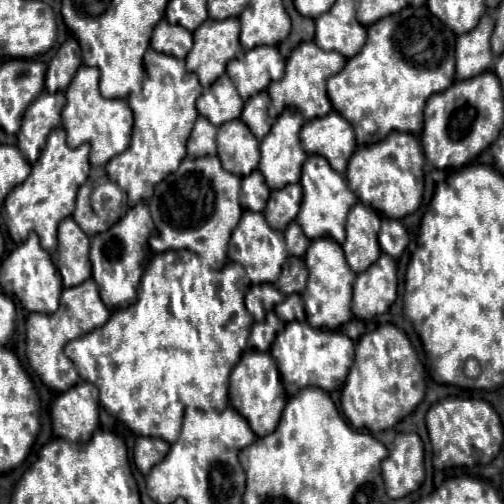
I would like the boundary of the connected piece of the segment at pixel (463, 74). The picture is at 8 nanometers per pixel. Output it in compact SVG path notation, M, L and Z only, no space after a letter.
M485 14L479 24L457 38L455 44L455 68L457 80L465 80L469 76L477 76L477 72L489 70L493 62L493 54L489 48L489 38L493 32L493 18Z

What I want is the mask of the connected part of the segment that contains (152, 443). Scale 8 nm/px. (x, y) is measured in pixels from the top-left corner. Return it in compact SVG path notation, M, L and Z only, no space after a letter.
M139 436L135 442L135 450L133 450L133 460L137 470L147 476L149 468L153 468L153 464L157 464L157 460L161 460L161 456L165 456L165 452L169 452L169 444L161 438L151 438L151 436Z

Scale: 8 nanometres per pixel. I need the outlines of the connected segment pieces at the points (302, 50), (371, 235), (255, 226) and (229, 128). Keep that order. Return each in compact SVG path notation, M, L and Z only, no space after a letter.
M301 42L291 52L291 56L287 60L285 76L277 82L271 82L269 88L267 88L273 108L279 114L279 112L283 112L283 108L295 106L305 116L305 120L329 114L331 112L331 102L327 98L325 84L327 84L327 78L337 74L343 66L345 66L345 58L339 52L325 52L315 42Z
M357 202L347 216L347 240L343 242L343 252L347 258L347 264L353 272L363 272L381 256L381 248L377 242L379 232L379 216L373 212L373 208L365 208L361 202Z
M245 210L241 216L241 222L237 224L237 228L231 236L227 258L241 264L253 284L263 284L263 282L273 284L277 280L277 276L281 274L281 266L287 256L289 256L289 252L287 252L287 242L285 242L285 230L278 231L269 228L269 224L261 212Z
M231 120L217 130L217 154L227 172L249 176L259 164L259 140L241 120Z

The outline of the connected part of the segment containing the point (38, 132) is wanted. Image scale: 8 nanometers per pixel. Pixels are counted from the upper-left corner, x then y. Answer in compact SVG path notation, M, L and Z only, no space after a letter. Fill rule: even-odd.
M43 92L29 108L25 110L21 130L17 134L17 148L21 154L33 164L41 150L45 148L45 140L49 132L61 124L61 110L65 106L63 92Z

